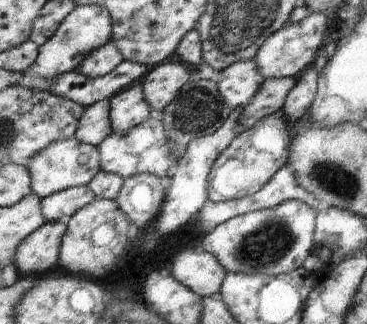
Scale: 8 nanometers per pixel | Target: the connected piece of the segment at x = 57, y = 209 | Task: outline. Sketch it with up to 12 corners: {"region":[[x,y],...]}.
{"region":[[88,186],[65,189],[40,201],[47,221],[73,216],[94,201]]}

